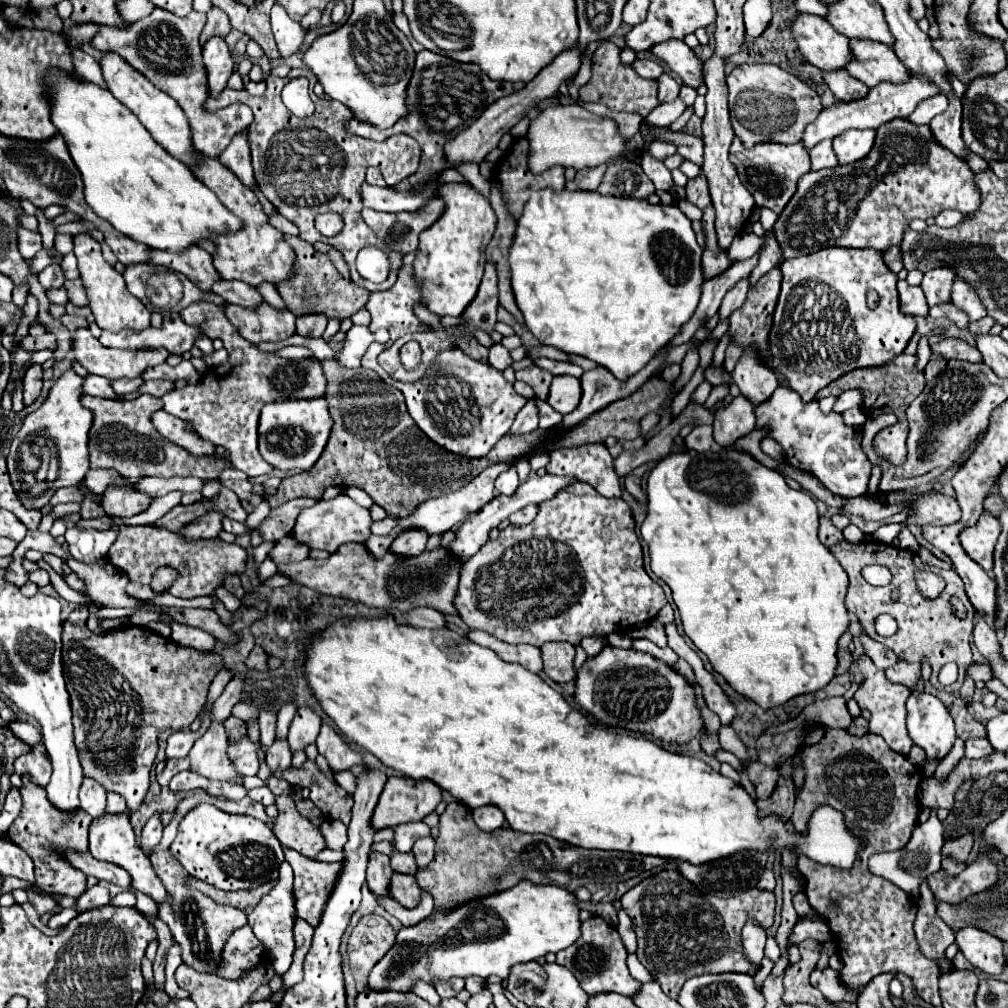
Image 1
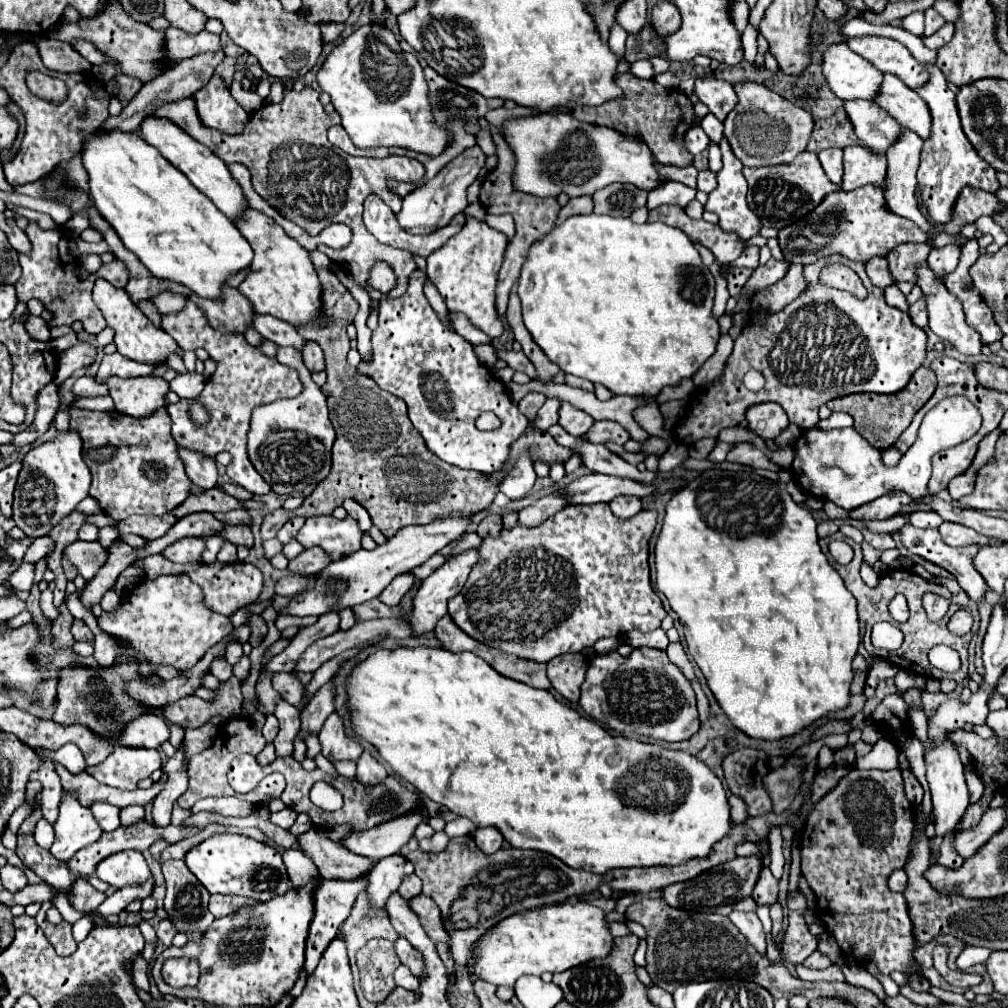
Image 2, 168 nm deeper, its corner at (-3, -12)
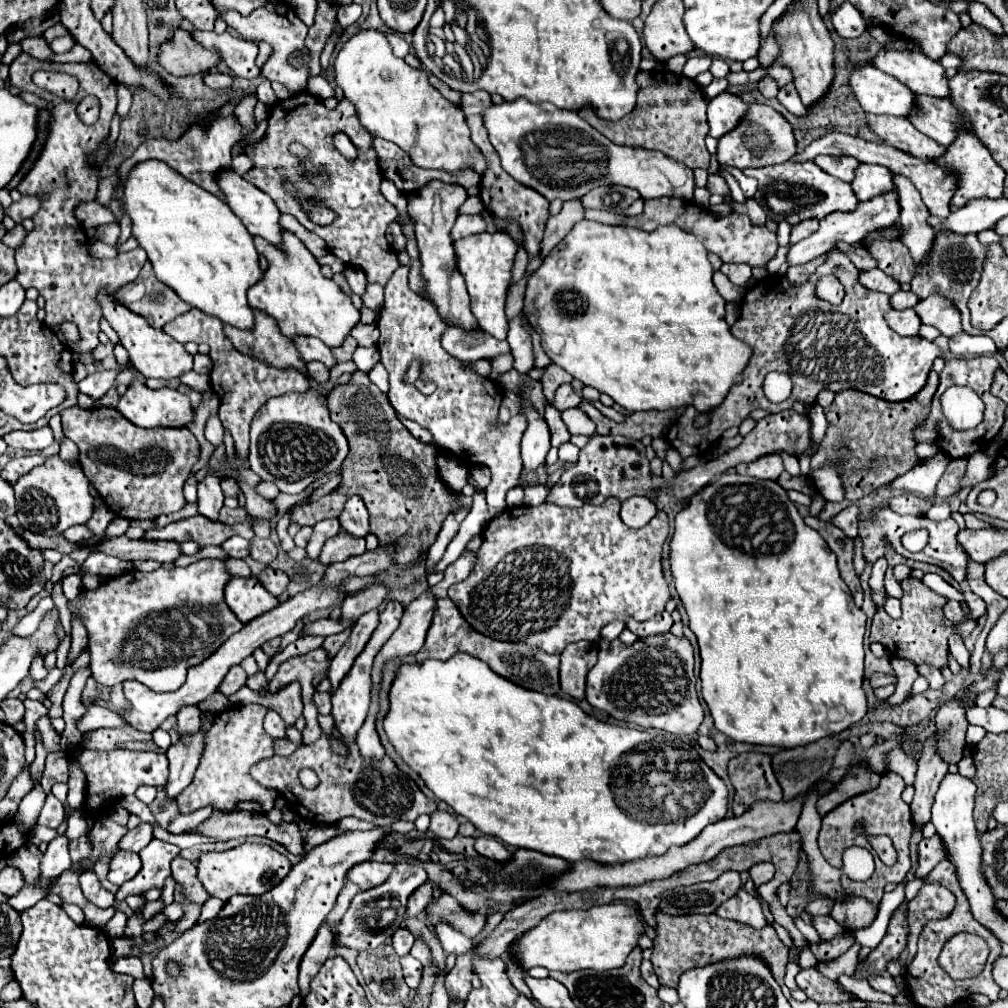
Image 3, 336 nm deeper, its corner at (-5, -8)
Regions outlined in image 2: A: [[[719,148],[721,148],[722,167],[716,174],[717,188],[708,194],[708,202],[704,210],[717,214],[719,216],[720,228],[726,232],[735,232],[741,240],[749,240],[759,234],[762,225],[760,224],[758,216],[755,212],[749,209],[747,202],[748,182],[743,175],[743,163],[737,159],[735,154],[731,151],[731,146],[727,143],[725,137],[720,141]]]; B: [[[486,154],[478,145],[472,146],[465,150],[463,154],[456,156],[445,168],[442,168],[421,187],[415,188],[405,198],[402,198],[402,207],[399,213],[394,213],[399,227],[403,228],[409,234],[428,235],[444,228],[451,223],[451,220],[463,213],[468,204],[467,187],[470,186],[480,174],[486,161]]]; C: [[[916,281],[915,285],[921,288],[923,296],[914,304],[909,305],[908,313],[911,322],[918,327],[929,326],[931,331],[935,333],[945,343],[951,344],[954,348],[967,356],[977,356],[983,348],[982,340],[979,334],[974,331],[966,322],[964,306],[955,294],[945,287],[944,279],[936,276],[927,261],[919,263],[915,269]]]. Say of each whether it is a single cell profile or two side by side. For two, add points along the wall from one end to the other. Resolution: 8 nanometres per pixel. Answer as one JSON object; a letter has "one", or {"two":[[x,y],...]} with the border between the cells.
{"A":"one","B":"one","C":{"two":[[923,297],[926,311],[928,325]]}}

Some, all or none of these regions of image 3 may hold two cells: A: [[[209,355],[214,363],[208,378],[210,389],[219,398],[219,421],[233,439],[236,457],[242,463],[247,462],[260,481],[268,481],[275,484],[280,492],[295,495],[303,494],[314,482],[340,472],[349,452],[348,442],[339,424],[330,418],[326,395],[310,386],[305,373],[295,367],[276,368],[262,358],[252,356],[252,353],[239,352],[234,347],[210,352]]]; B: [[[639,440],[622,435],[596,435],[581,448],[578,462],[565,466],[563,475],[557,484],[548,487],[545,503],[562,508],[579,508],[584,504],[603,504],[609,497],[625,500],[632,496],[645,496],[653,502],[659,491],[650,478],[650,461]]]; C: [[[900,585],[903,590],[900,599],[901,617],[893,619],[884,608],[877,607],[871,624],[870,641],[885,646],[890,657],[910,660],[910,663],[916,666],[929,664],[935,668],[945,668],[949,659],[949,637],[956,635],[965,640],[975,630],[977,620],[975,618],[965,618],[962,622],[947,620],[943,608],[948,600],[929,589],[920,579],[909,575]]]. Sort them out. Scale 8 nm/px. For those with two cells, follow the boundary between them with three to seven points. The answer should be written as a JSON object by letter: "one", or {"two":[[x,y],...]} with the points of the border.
{"A":{"two":[[311,386],[304,391],[286,392],[273,396],[256,412],[249,425],[247,461]]},"B":"one","C":"one"}

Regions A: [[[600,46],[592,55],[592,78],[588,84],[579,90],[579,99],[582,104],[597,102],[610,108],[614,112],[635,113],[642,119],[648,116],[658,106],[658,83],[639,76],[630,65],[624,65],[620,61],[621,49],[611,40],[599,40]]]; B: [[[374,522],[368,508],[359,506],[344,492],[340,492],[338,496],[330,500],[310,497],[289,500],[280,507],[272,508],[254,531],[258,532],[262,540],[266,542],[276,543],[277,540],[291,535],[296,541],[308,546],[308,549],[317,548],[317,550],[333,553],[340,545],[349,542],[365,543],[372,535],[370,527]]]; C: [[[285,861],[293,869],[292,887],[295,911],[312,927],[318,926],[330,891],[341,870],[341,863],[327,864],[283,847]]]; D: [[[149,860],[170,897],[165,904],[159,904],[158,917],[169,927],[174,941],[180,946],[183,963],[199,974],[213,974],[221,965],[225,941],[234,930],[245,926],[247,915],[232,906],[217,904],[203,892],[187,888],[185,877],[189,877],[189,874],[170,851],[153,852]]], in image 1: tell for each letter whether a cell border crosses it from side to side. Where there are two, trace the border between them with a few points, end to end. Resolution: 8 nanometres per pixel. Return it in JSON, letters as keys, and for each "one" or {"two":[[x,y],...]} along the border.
{"A":"one","B":{"two":[[319,500],[313,505],[304,507],[299,512],[290,532],[291,534]]},"C":"one","D":"one"}

